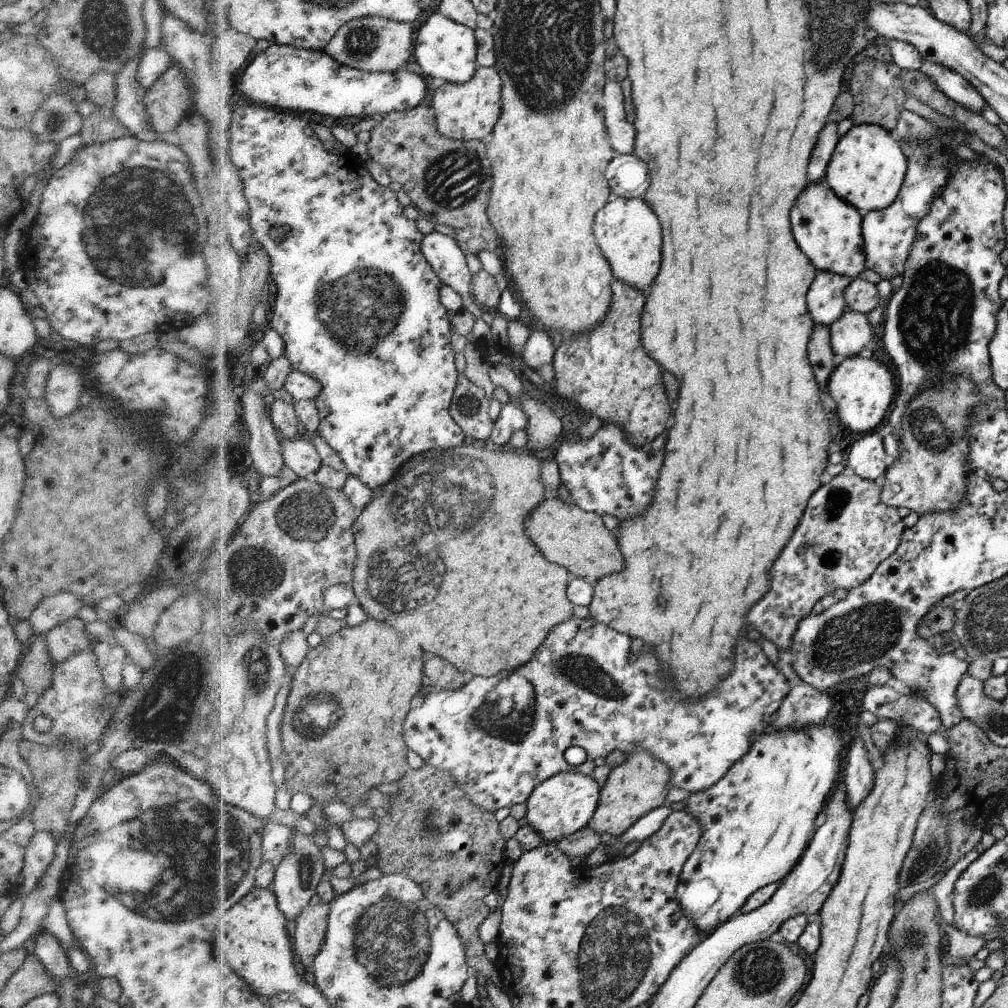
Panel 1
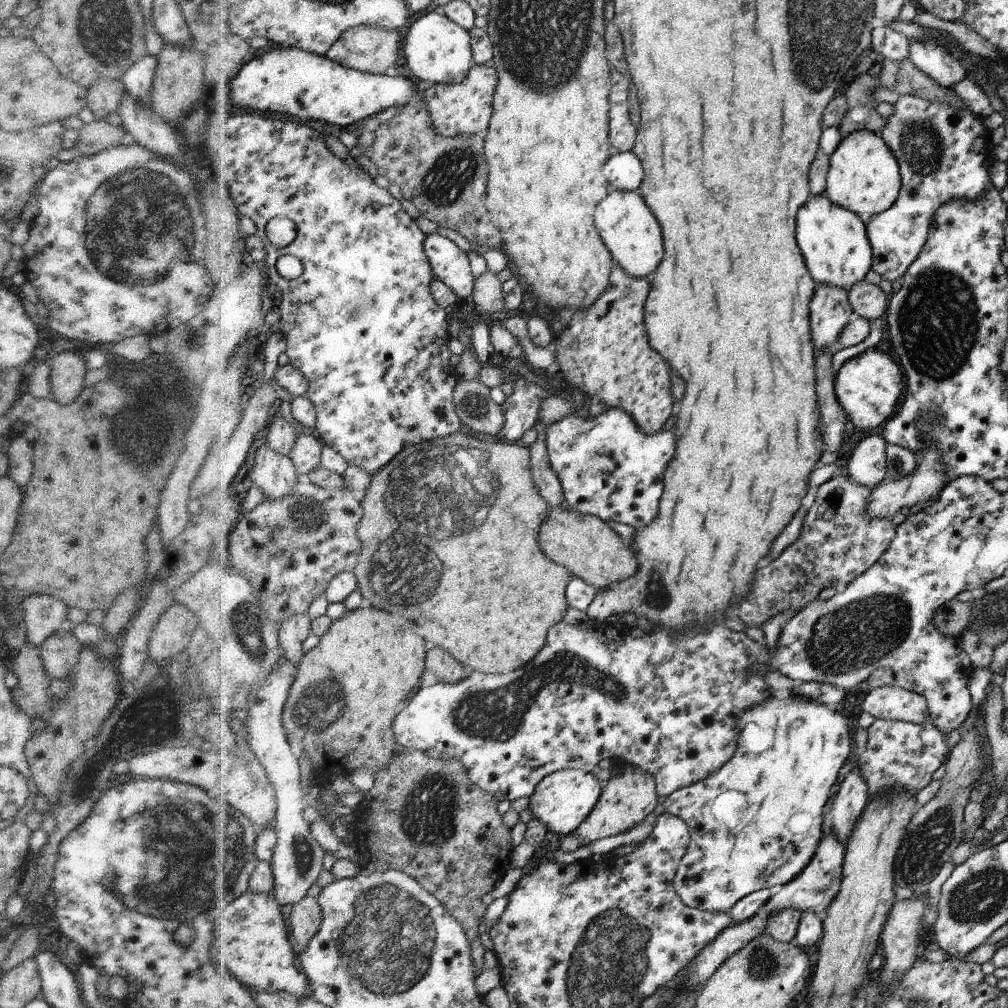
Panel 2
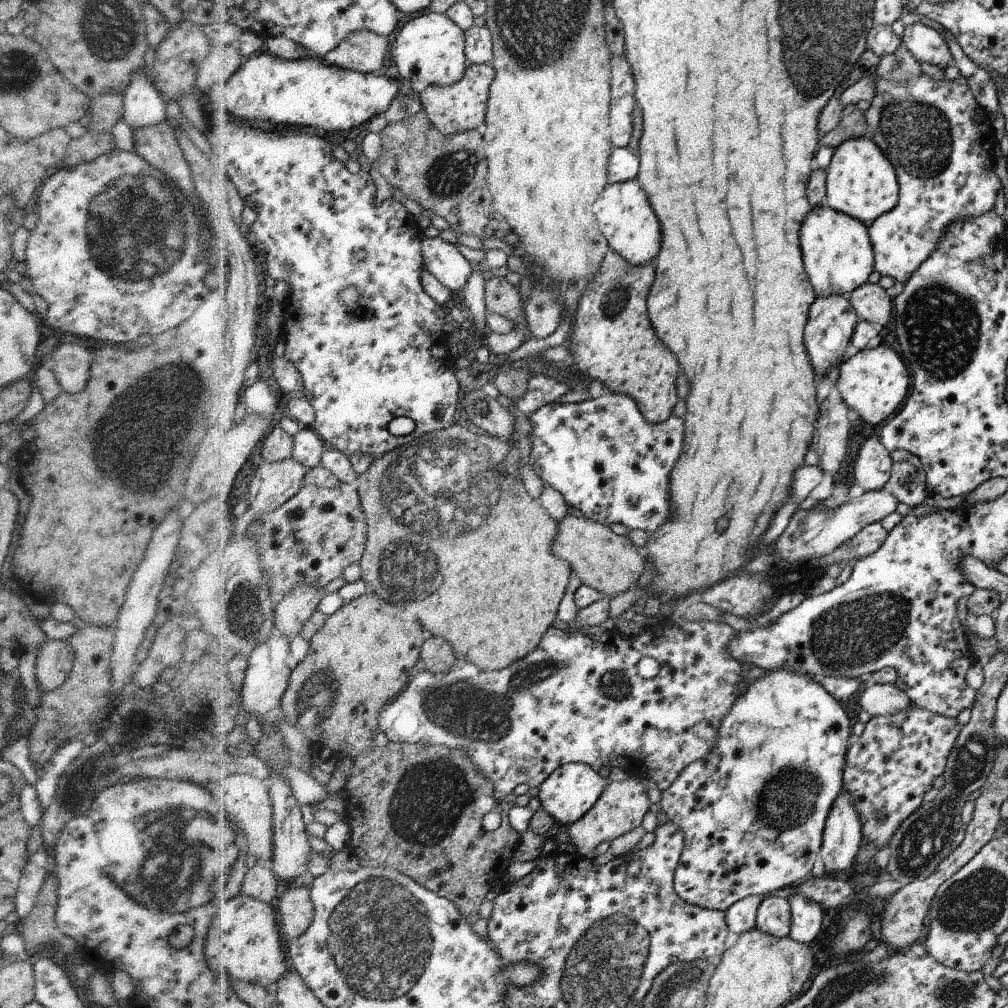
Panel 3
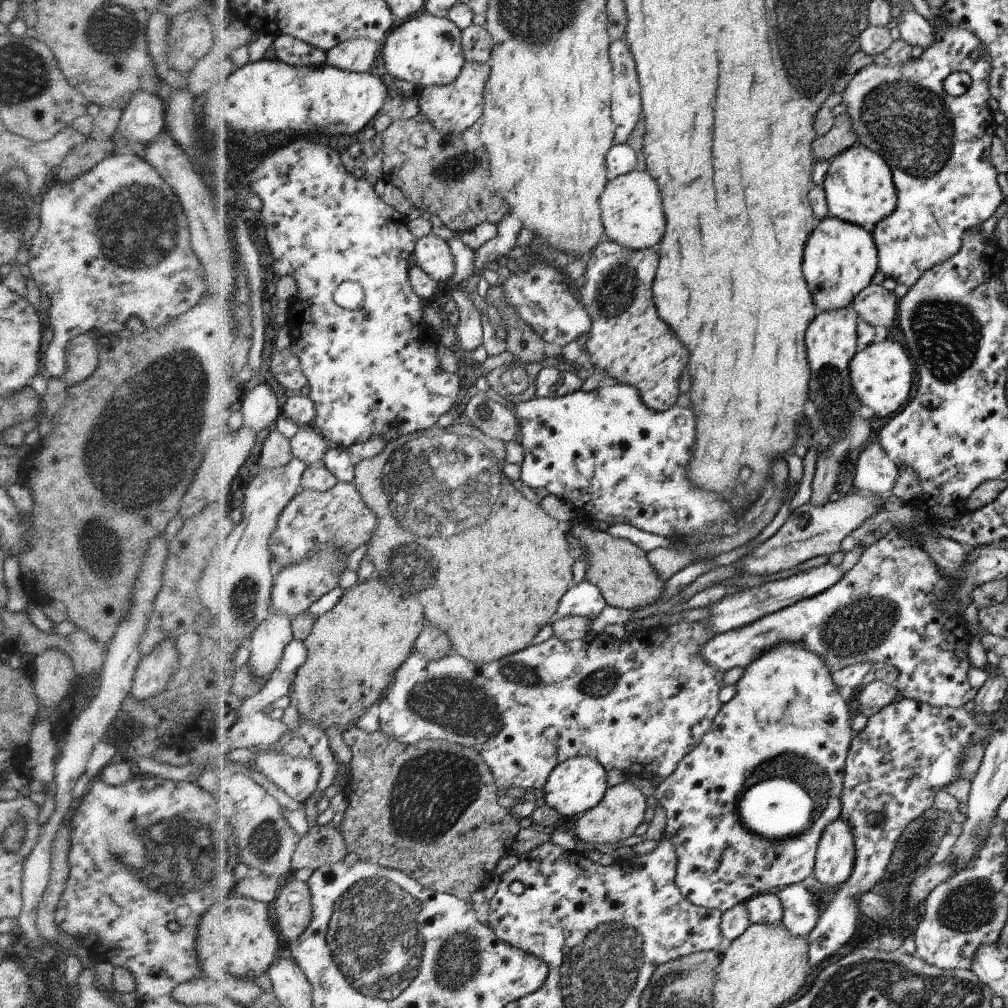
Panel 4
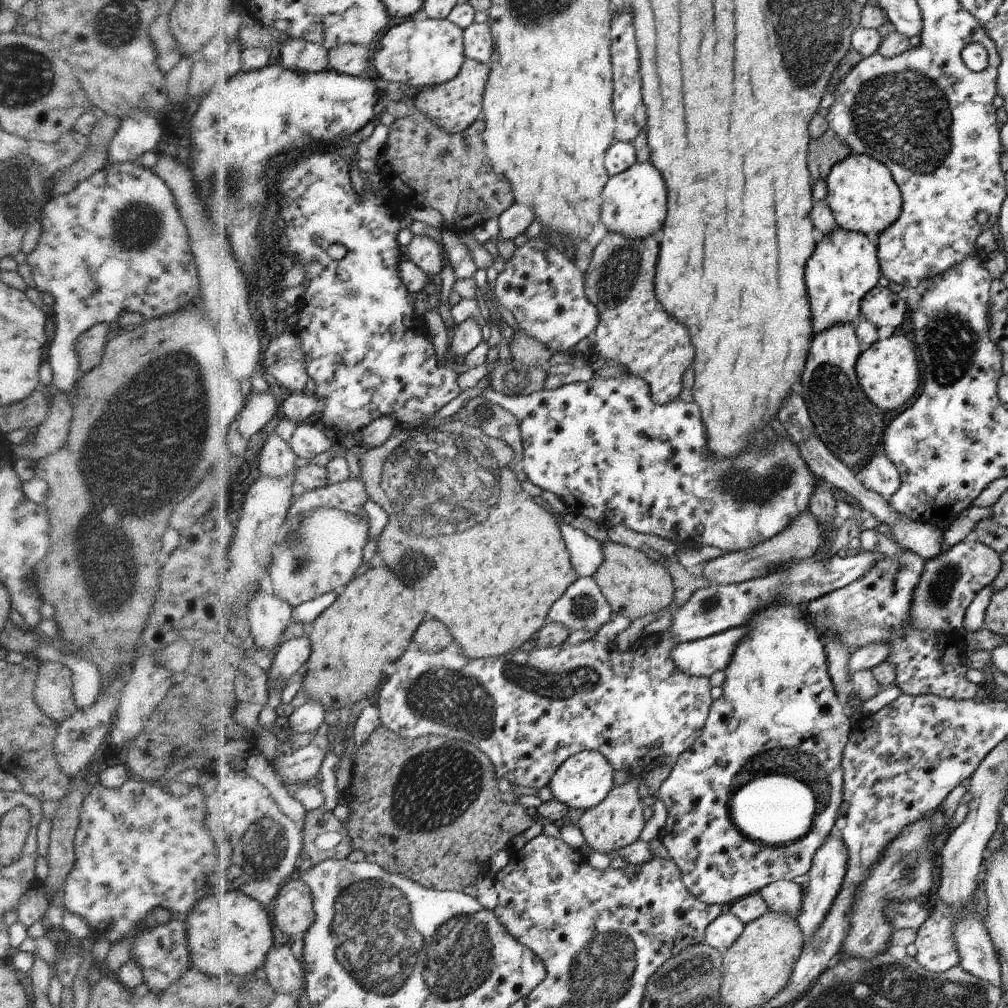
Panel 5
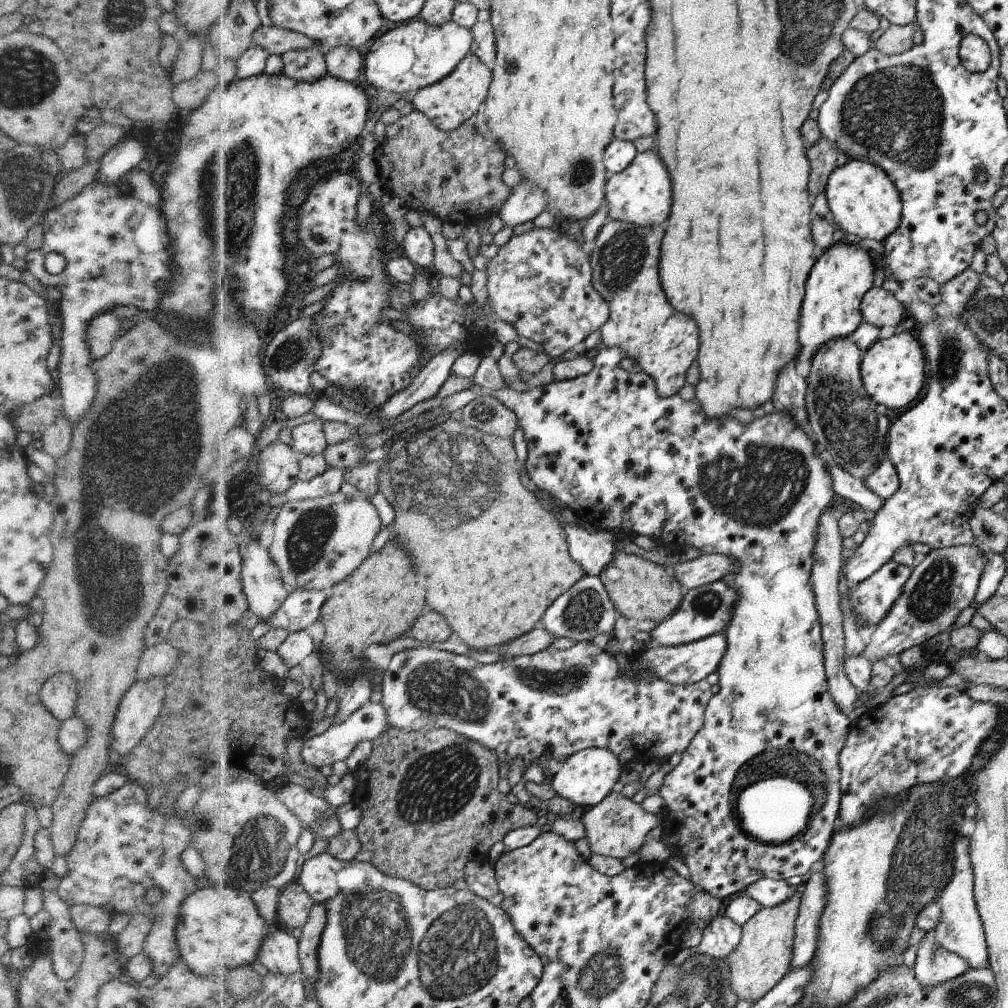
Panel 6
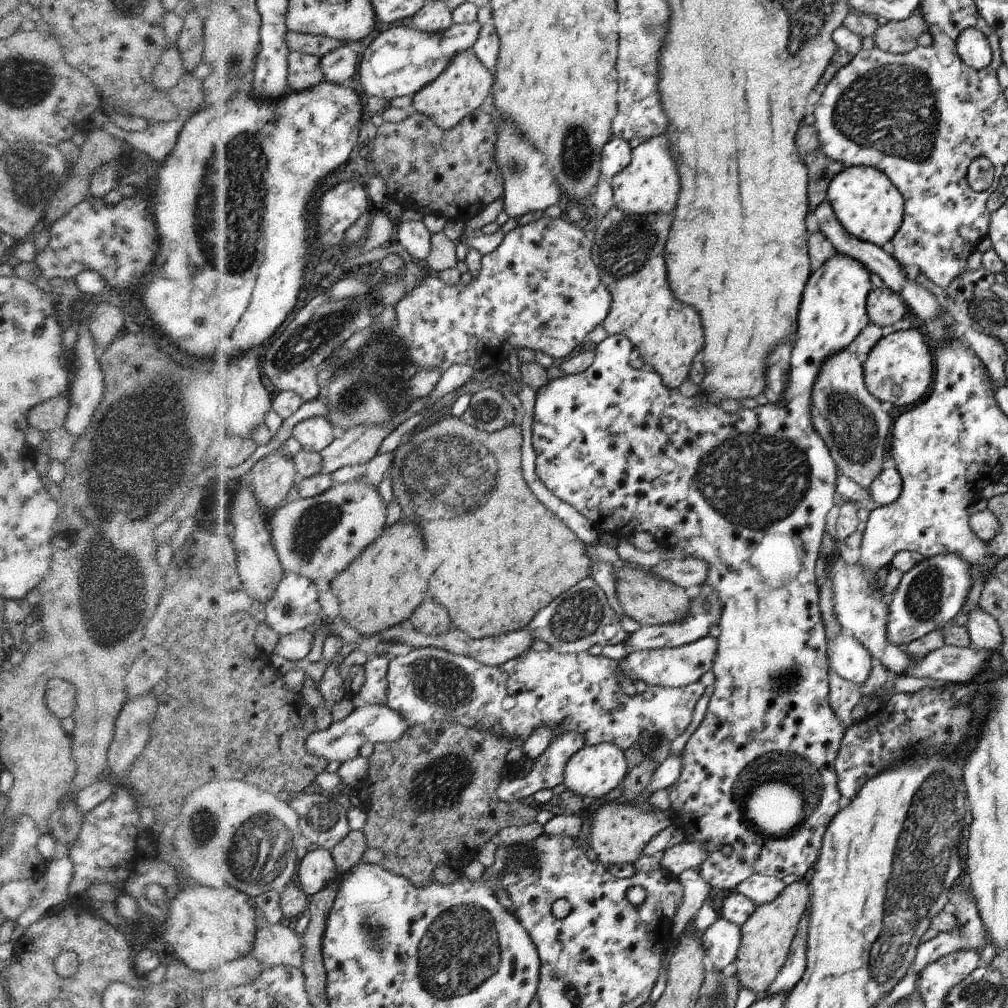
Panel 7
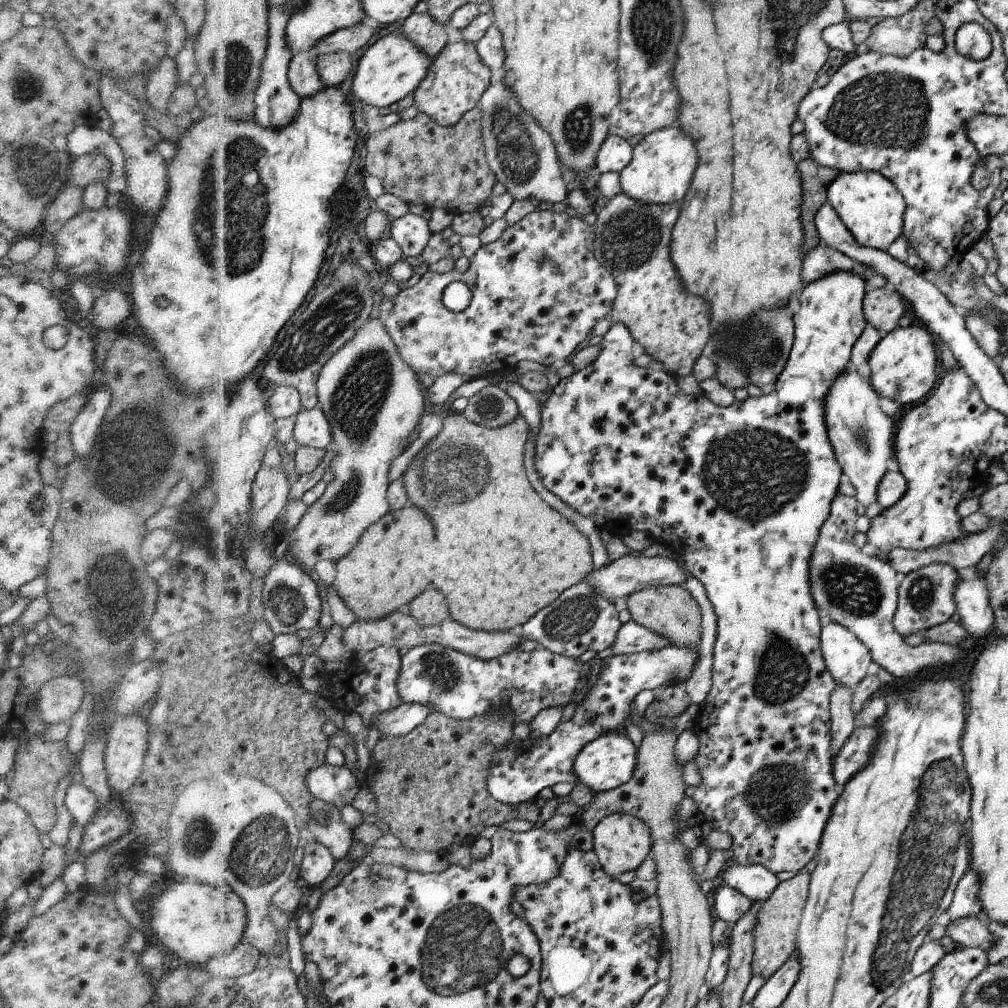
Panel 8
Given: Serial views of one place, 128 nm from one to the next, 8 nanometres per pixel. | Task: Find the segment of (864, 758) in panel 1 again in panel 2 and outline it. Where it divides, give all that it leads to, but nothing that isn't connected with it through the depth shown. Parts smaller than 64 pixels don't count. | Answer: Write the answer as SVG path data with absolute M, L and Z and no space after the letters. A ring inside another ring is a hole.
M855 762L852 770L848 773L836 794L834 808L830 812L830 828L832 834L842 842L847 844L852 836L852 830L856 822L860 820L866 804L870 798L868 796L868 784L860 776L858 762Z

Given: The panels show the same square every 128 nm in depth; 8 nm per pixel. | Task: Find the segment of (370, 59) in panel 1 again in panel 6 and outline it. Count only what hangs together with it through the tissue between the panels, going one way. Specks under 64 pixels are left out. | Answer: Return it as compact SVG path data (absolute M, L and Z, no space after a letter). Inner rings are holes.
M339 46L327 50L329 74L350 82L357 82L365 70L364 56L351 46Z

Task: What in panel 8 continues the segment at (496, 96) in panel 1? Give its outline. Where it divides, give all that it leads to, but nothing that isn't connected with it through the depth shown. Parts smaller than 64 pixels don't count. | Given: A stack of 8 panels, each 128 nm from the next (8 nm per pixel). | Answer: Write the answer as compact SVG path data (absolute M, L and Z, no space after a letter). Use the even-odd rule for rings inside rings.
M460 41L449 44L437 57L431 73L416 93L416 105L420 112L429 114L442 126L453 127L464 115L482 100L490 86L490 67L480 58L473 42Z

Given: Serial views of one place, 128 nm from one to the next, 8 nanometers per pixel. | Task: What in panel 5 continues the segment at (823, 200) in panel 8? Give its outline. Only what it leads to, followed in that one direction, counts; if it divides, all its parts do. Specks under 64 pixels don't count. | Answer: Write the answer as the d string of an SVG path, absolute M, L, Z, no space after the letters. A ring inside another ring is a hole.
M830 128L820 138L812 140L812 182L827 181L831 170L851 156L850 147Z

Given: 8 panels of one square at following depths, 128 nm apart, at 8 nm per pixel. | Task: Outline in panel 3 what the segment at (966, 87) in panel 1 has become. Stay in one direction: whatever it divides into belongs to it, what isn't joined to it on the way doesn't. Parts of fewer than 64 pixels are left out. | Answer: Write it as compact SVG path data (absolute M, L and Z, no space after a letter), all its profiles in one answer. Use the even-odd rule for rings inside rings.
M921 22L905 26L901 42L919 62L938 66L943 71L952 65L952 54L944 37Z

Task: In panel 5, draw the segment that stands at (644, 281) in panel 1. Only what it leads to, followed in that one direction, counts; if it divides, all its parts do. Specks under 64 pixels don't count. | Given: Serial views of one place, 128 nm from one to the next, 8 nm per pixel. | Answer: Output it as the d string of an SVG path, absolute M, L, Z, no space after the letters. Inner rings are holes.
M636 162L625 172L612 176L611 181L607 183L607 187L604 189L603 222L608 231L622 234L629 240L646 238L646 236L650 236L662 228L664 218L666 218L666 186L664 186L660 172L650 162L644 162L644 164Z

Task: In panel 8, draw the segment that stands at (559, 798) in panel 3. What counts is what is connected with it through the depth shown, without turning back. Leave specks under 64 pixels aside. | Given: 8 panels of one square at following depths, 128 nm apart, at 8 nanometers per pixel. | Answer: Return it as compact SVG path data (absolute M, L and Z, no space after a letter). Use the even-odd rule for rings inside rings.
M608 732L595 738L579 753L575 761L575 773L579 782L593 790L594 794L606 792L618 788L635 776L635 768L638 764L638 750L630 741L625 732Z

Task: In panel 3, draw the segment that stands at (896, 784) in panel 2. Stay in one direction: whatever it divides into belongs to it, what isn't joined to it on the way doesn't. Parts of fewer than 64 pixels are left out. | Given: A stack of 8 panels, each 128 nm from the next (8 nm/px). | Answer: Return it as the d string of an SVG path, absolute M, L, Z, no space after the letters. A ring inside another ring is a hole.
M913 705L912 710L898 714L872 717L865 724L862 735L854 740L852 750L848 750L848 766L844 770L844 788L852 794L854 806L860 814L863 842L876 846L876 850L890 844L896 829L922 806L924 794L932 788L932 782L943 774L961 729L956 718L944 718L944 715L934 714L916 705Z

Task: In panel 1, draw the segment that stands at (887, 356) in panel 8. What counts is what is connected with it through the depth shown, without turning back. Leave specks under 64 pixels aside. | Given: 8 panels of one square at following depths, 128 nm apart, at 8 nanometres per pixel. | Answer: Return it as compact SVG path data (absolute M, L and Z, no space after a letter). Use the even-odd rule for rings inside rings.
M859 355L845 358L831 374L828 386L829 395L836 402L836 416L841 428L861 435L874 432L876 426L886 418L896 394L894 374L888 370L888 366L874 358Z

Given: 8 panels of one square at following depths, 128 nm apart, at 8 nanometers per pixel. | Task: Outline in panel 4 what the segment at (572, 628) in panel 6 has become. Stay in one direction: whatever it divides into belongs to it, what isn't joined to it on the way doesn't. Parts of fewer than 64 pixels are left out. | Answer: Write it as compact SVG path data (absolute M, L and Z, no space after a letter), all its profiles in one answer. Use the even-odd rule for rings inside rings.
M591 582L575 584L560 599L557 617L584 616L588 620L594 620L604 610L607 602L604 600L600 589Z

